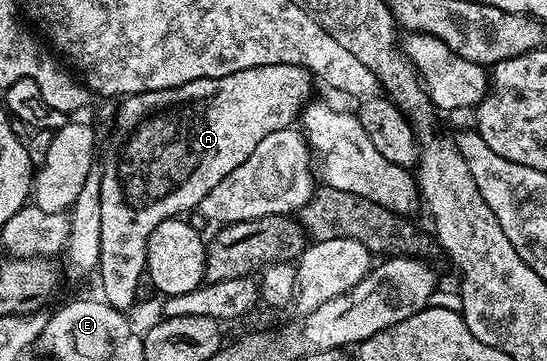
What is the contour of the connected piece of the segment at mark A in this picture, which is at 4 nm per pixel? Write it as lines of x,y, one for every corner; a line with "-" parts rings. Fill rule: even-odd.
265,64
257,68
245,68
245,72
233,72
229,76
193,80
189,84
181,84
177,88
165,88
144,94
129,94
118,103
119,111
115,114
115,131
111,134
107,155
104,158
102,155
101,158
101,192
97,207
97,213
101,216
101,252
99,253
97,275
99,274
99,286
103,289
103,293
101,293
103,301
117,310
130,311
130,306
135,302
135,293
139,290
139,281
144,281
145,278
147,245
149,244
149,236
153,236
153,228
157,228
157,224
161,224
165,220
194,211
201,204
201,200
205,200
208,192
217,184
221,184
221,180
225,180
225,176
229,172
233,172
233,168
237,168
237,164
245,164
245,160
249,160
249,152
253,152
253,148
257,148
257,144
261,144
261,140
265,140
265,136
278,130
288,129
294,123
291,121
294,118
296,121
302,115
303,107
312,101
311,82
313,83
312,74
300,66

